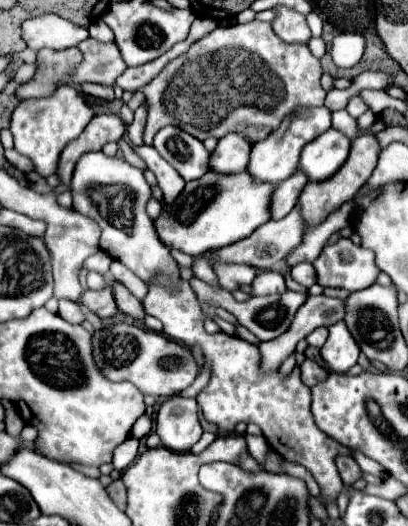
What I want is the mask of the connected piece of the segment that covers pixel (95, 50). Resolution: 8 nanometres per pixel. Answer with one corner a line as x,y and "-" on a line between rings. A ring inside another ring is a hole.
89,37
83,40
78,48
83,53
85,62
77,66
73,82
97,82
97,84
115,84
117,76
127,68
115,42
97,42

